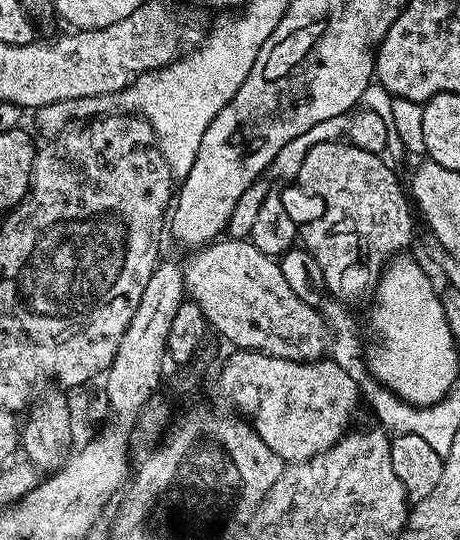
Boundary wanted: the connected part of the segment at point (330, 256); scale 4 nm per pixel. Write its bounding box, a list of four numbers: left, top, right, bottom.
[295,140,414,304]

